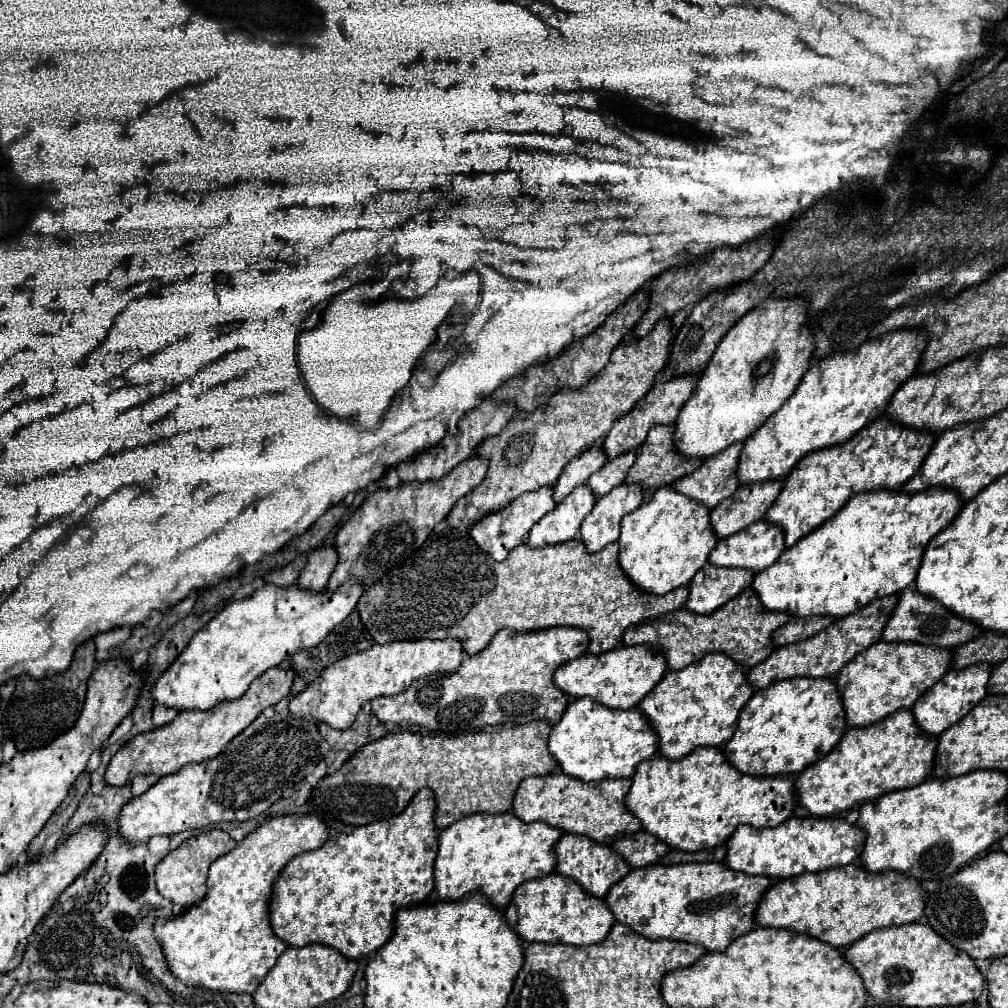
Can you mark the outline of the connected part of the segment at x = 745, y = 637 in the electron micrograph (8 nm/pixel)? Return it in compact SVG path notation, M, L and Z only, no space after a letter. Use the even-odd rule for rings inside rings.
M747 588L735 600L727 602L723 608L715 610L709 616L679 608L679 610L661 614L657 618L649 618L647 622L629 626L625 630L623 644L633 646L633 644L649 642L649 644L661 648L663 654L667 656L669 670L681 670L711 652L723 652L729 658L743 664L745 668L753 668L755 664L759 664L771 656L771 652L775 650L775 644L771 642L771 634L779 626L783 626L789 618L791 616L787 612L767 610L761 604L755 590Z

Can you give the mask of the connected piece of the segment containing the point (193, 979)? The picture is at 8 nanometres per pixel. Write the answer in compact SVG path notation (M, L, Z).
M285 814L269 818L255 832L237 842L237 846L229 854L217 858L209 870L207 896L197 906L187 908L181 916L169 920L157 918L155 922L155 934L163 946L169 970L187 986L203 986L219 992L255 992L255 988L267 976L281 952L287 948L287 942L281 942L273 934L269 922L269 902L273 896L273 884L291 858L321 848L327 838L329 826L317 814Z

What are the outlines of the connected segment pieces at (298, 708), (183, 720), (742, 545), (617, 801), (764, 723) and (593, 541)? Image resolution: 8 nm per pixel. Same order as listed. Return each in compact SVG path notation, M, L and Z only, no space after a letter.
M397 640L389 644L373 644L369 650L345 656L325 668L303 692L291 698L289 710L293 716L327 722L337 730L349 728L365 702L377 696L395 696L411 686L413 680L433 672L455 672L465 658L461 640Z
M289 666L269 668L261 678L257 678L249 690L237 698L235 702L221 702L221 706L213 706L213 710L183 710L177 718L161 728L151 732L133 736L111 760L105 780L113 786L123 786L131 782L137 774L173 774L181 770L185 764L203 762L207 758L217 756L225 748L225 744L235 738L241 730L245 730L267 706L277 704L287 698L295 680L295 670Z
M761 520L729 538L721 538L717 548L711 552L709 562L723 568L747 568L753 572L761 572L771 564L775 564L783 550L785 550L785 532L781 530L781 526L769 520Z
M563 772L533 776L521 782L513 800L513 812L523 822L541 820L565 832L583 834L601 844L613 844L613 840L641 830L641 822L633 818L633 814L625 806L625 796L629 788L631 788L631 778L601 780L587 784Z
M789 678L761 688L745 704L733 738L723 746L727 760L743 774L799 774L827 756L847 730L845 708L831 678Z
M619 484L609 494L601 496L581 524L581 536L587 550L597 552L607 544L617 542L621 534L621 518L639 508L641 502L641 484Z

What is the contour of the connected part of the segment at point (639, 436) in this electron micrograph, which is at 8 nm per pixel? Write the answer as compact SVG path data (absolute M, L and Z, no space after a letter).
M687 374L687 378L685 378L685 376L679 376L679 378L673 378L673 380L669 380L669 382L657 382L657 384L631 408L629 414L625 414L625 416L621 416L619 420L615 420L615 424L613 424L611 432L609 432L609 436L607 436L605 442L603 442L603 448L605 448L607 458L611 460L611 458L615 458L615 456L619 456L619 454L623 454L623 452L637 450L637 448L645 442L647 432L649 432L653 426L657 426L657 424L675 424L675 418L677 418L679 410L683 408L683 404L689 400L691 392L695 390L697 380L699 380L699 376Z

